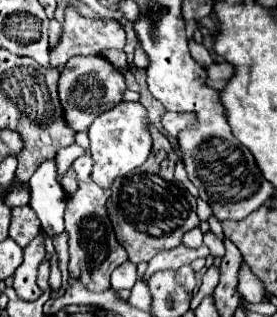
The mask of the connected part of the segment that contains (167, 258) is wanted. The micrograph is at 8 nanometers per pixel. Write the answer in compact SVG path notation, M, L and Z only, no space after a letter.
M183 245L175 247L175 249L169 249L169 251L159 251L149 263L147 263L147 271L145 275L141 277L145 283L151 279L153 273L157 271L175 271L183 265L189 265L193 259L197 257L207 257L209 255L209 249L205 245L201 245L199 249L187 249Z

